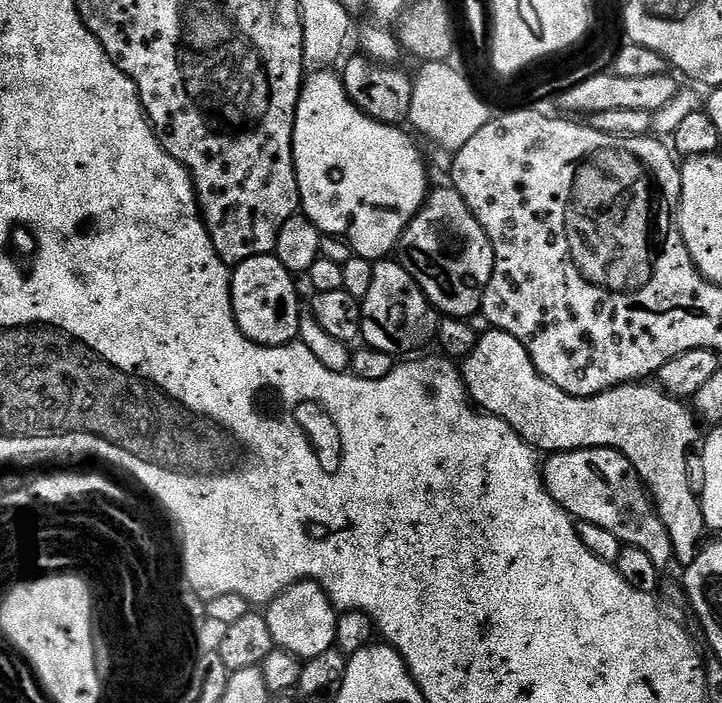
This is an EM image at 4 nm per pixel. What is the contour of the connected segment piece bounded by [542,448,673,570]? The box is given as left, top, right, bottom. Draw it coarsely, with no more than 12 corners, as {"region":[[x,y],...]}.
{"region":[[613,448],[553,452],[546,490],[573,520],[673,563],[670,534]]}

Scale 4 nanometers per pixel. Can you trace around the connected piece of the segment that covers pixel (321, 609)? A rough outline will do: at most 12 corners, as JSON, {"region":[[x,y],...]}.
{"region":[[300,580],[263,615],[276,647],[302,662],[336,647],[338,609]]}

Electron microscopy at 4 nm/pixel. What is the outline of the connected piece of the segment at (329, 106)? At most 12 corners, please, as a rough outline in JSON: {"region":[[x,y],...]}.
{"region":[[332,70],[300,88],[300,207],[323,235],[391,257],[428,198],[403,127]]}

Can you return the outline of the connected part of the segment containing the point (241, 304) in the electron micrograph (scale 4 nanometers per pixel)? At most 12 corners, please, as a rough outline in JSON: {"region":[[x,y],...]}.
{"region":[[276,255],[235,265],[232,309],[247,340],[300,334],[300,296]]}

